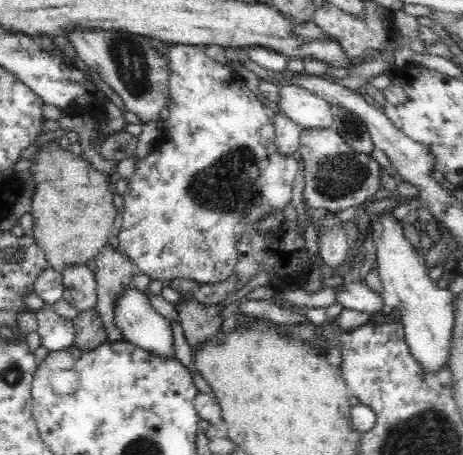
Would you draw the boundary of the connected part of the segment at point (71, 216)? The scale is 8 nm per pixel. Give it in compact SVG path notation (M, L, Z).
M56 144L40 146L40 154L32 158L32 177L35 182L35 193L31 198L30 212L34 217L34 227L31 231L33 240L41 246L45 253L49 267L63 273L70 266L87 266L87 262L94 262L97 254L109 244L111 226L118 209L112 202L113 188L106 175L96 171L92 164L76 158L68 150L60 150Z

